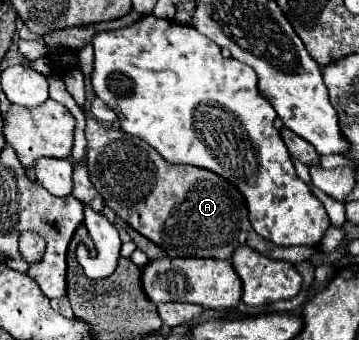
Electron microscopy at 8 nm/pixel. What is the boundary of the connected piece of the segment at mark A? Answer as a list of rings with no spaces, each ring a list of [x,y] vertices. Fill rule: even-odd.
[[[86,114],[85,116],[86,140],[88,140],[86,166],[88,166],[90,182],[94,184],[98,194],[104,198],[104,204],[108,208],[112,208],[136,232],[146,236],[156,246],[164,248],[164,252],[170,258],[196,256],[196,258],[230,260],[238,246],[250,246],[252,250],[260,252],[266,258],[286,260],[290,264],[300,264],[300,262],[310,260],[314,256],[314,250],[308,250],[304,246],[284,248],[284,246],[276,246],[276,244],[264,240],[260,234],[256,234],[248,222],[248,210],[246,210],[242,194],[232,184],[228,184],[224,178],[220,178],[214,172],[208,172],[204,168],[186,166],[186,164],[170,164],[150,144],[144,144],[144,140],[132,138],[130,134],[122,132],[120,128],[106,128],[96,118],[88,117]]]

